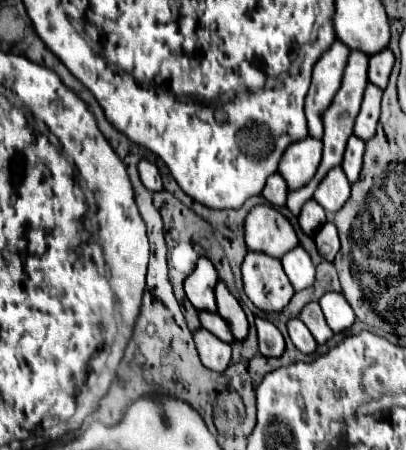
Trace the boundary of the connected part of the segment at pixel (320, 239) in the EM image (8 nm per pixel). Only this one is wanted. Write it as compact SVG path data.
M325 222L325 226L321 226L321 230L317 230L317 234L315 234L315 244L317 244L319 254L325 260L333 260L335 254L339 252L337 226L333 226L333 222Z

